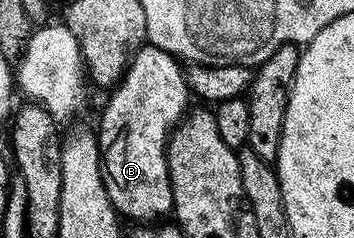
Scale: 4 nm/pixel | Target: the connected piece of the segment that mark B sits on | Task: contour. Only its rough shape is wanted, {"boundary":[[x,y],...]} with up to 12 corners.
{"boundary":[[144,43],[108,93],[113,209],[173,211],[165,147],[190,107],[176,56]]}

